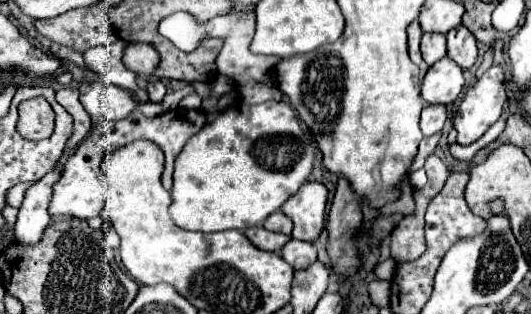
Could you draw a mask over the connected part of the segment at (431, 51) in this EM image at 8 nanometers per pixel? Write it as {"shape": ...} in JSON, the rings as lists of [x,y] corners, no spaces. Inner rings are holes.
{"shape":[[[440,33],[422,35],[422,57],[428,65],[434,65],[438,59],[446,57],[446,37]]]}

